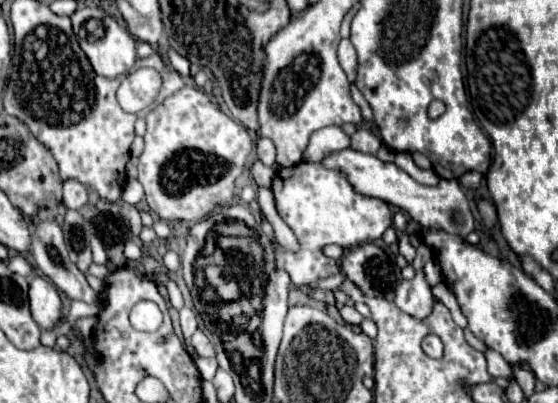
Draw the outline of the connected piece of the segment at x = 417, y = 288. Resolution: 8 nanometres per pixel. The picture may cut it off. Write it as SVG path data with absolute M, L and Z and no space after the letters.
M420 245L418 247L418 255L412 263L416 277L412 281L402 281L398 285L398 293L396 293L396 305L416 317L416 319L426 319L432 313L434 307L434 297L432 297L432 287L428 285L426 277L424 277L424 265L434 257L432 249L428 245Z

